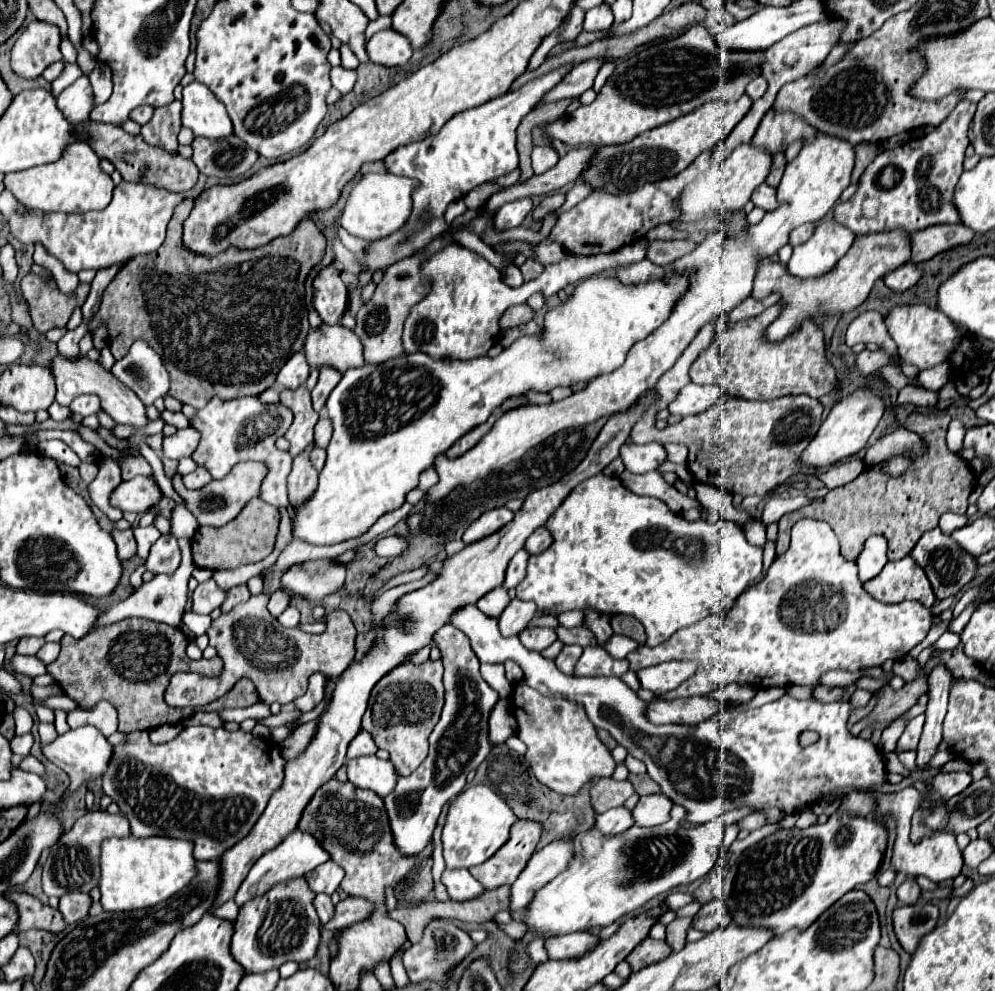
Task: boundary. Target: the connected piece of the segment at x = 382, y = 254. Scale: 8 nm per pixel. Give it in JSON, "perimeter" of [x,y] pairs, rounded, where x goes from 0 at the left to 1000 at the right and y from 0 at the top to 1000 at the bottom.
{"perimeter":[[[572,66],[564,68],[560,72],[554,72],[552,76],[528,84],[520,92],[493,100],[481,108],[469,110],[453,118],[439,136],[411,144],[389,156],[387,164],[391,175],[417,179],[423,183],[423,189],[415,193],[415,215],[407,225],[407,229],[387,241],[375,243],[363,263],[365,269],[377,273],[389,271],[397,263],[419,255],[433,241],[445,237],[451,231],[451,227],[445,223],[445,215],[453,203],[467,199],[475,189],[491,181],[499,181],[504,177],[514,175],[522,166],[522,158],[518,152],[518,130],[522,122],[540,106],[546,94],[550,94],[566,80],[566,76],[572,70],[574,70]]]}

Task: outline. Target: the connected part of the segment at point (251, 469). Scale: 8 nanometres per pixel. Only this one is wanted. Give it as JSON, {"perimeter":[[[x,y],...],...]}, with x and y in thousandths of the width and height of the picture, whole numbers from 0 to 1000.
{"perimeter":[[[244,465],[244,467],[238,467],[224,483],[214,483],[204,493],[192,495],[192,493],[184,491],[178,481],[174,481],[174,487],[176,487],[176,495],[182,499],[182,504],[188,510],[188,514],[198,522],[200,530],[222,532],[222,530],[230,528],[232,524],[236,524],[240,520],[240,516],[246,512],[246,508],[252,502],[260,499],[260,489],[262,489],[262,485],[264,485],[266,479],[268,479],[268,471],[264,467]]]}

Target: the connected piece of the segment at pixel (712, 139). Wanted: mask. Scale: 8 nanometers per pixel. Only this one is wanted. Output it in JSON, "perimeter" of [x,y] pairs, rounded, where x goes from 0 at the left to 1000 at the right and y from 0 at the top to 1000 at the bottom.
{"perimeter":[[[745,96],[737,104],[715,102],[692,116],[686,116],[674,124],[668,124],[660,130],[640,136],[632,144],[602,148],[600,154],[594,158],[592,169],[586,173],[582,181],[592,185],[598,193],[606,191],[616,197],[626,197],[638,193],[650,183],[664,183],[666,179],[676,179],[686,171],[690,171],[703,154],[715,150],[723,140],[731,140],[731,136],[749,118],[755,106],[757,102],[751,96]]]}

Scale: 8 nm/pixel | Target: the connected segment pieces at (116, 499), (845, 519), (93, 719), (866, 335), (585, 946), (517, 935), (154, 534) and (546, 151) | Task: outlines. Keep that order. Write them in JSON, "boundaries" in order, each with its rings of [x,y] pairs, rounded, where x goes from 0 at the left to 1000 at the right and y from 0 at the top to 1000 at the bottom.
{"boundaries":[[[[134,481],[124,485],[112,497],[112,510],[122,516],[144,518],[160,506],[160,491],[152,481]]],[[[916,419],[910,431],[922,435],[934,447],[934,453],[930,459],[920,463],[920,469],[910,479],[895,481],[887,477],[883,469],[871,471],[853,489],[833,495],[827,508],[811,510],[811,522],[835,530],[843,542],[845,558],[851,564],[859,564],[863,560],[867,546],[875,538],[885,538],[893,546],[893,566],[902,566],[914,560],[930,536],[942,532],[942,526],[950,516],[970,518],[972,502],[978,495],[982,483],[972,471],[972,465],[962,461],[962,457],[956,457],[950,449],[954,425],[954,419]]],[[[99,707],[91,715],[77,713],[73,717],[67,717],[67,730],[71,736],[79,736],[83,732],[95,732],[95,734],[99,734],[99,738],[104,738],[104,742],[112,742],[118,738],[120,726],[118,726],[118,717],[112,709]]],[[[881,314],[865,316],[861,322],[855,324],[855,328],[851,332],[851,348],[857,350],[859,346],[881,346],[897,362],[904,360],[902,348],[897,346],[897,342],[893,340],[893,336],[889,332],[887,318]]],[[[572,941],[558,948],[550,948],[548,956],[554,968],[580,968],[596,960],[604,952],[604,946],[592,941]]],[[[515,927],[515,929],[511,932],[498,932],[515,949],[514,953],[516,954],[512,955],[517,955],[518,950],[523,948],[530,940],[530,934],[526,933],[524,929],[518,927]]],[[[138,530],[138,532],[134,532],[134,536],[136,536],[136,544],[138,544],[138,560],[146,564],[150,560],[152,550],[162,542],[162,538],[154,530],[150,530],[150,532],[140,532]]],[[[556,146],[536,148],[534,162],[536,162],[536,173],[538,175],[546,175],[546,173],[554,171],[562,162],[562,154],[560,154],[560,150]]]]}

